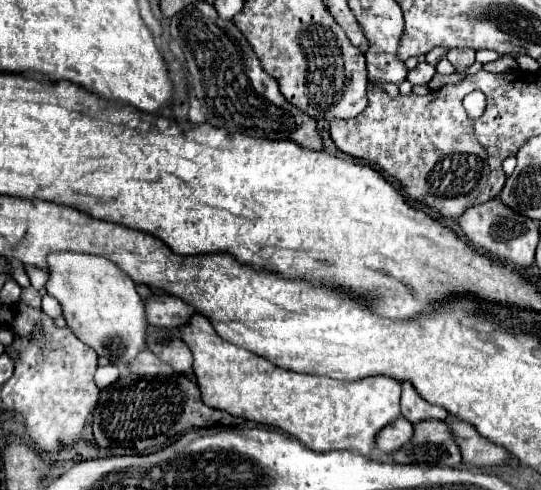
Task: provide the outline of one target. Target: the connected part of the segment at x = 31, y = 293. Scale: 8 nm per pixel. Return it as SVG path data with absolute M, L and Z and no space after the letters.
M23 289L21 291L21 303L25 303L25 305L31 305L31 307L41 307L41 295L39 295L39 291L35 291L35 289Z

